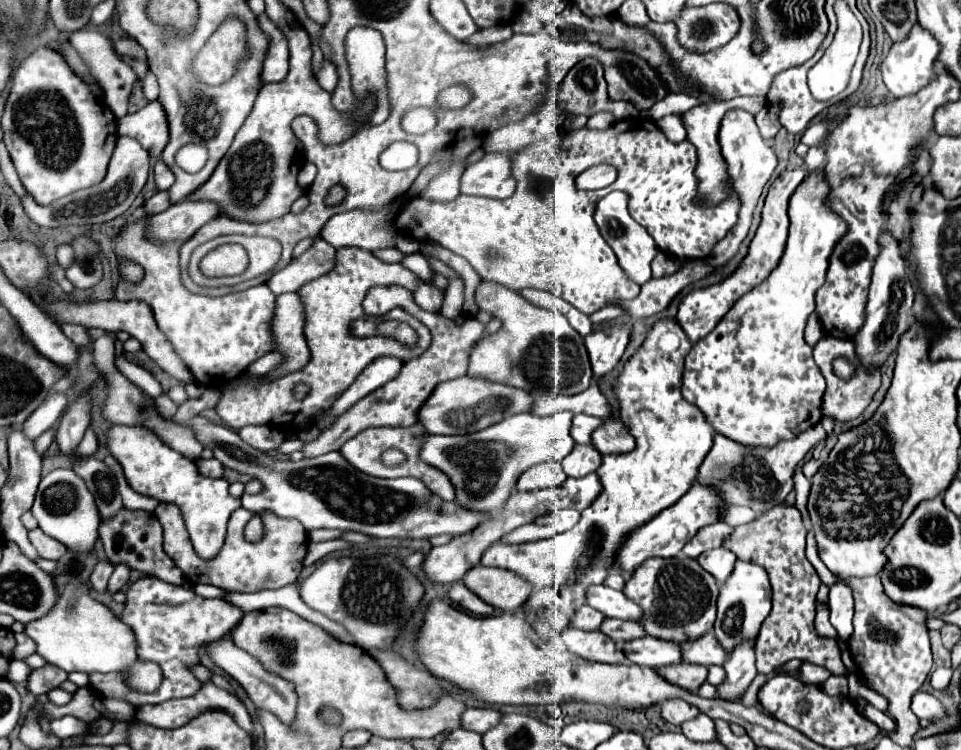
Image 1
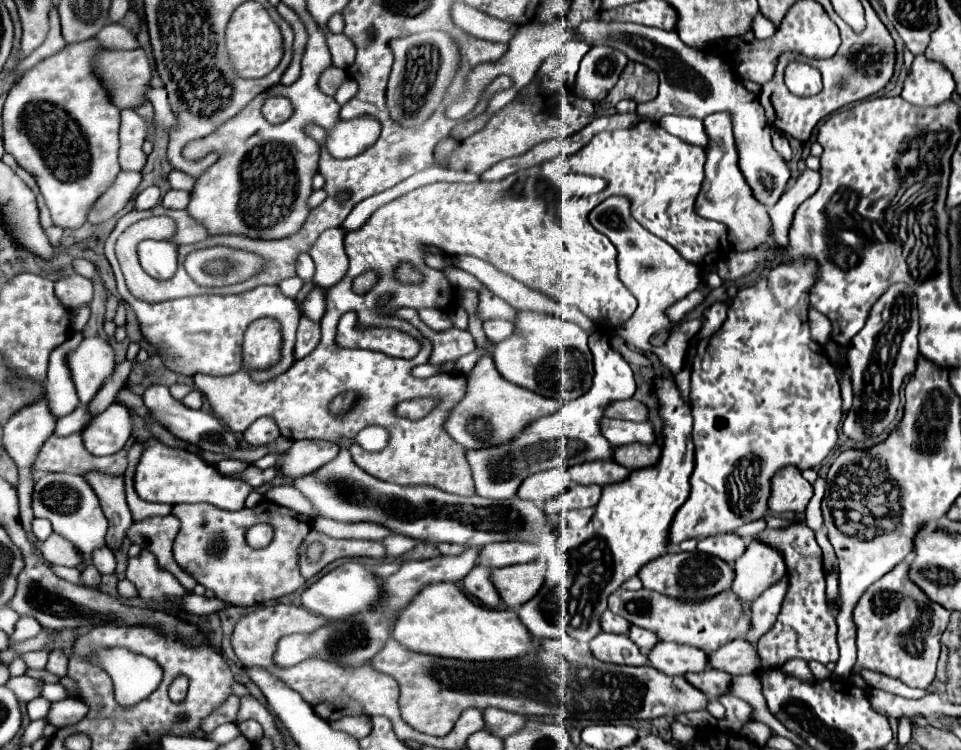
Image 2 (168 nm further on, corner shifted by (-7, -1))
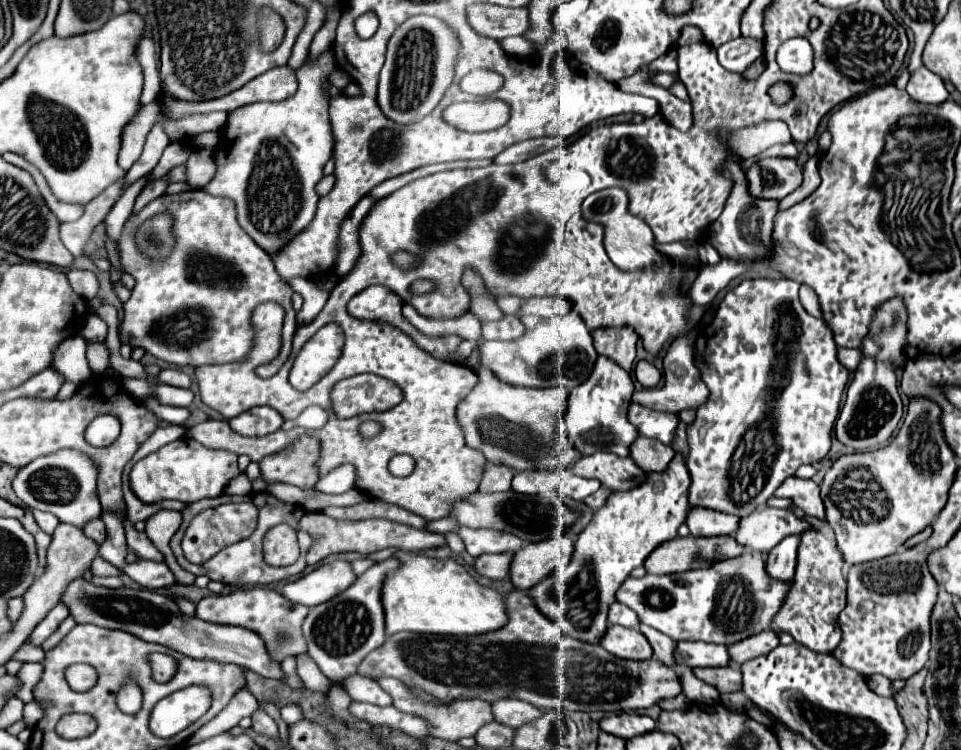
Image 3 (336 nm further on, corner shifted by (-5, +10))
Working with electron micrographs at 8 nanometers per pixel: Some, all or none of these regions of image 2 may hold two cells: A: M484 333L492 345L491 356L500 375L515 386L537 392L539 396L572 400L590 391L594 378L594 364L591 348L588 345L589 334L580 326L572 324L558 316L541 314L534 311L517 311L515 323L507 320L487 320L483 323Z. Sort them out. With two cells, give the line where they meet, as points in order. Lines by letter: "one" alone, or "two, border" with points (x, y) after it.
A: two, border (515, 323), (513, 332), (492, 346)

